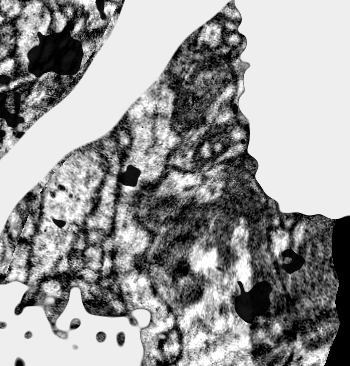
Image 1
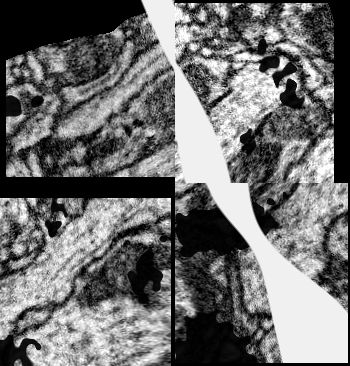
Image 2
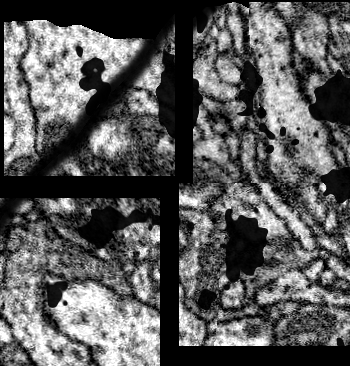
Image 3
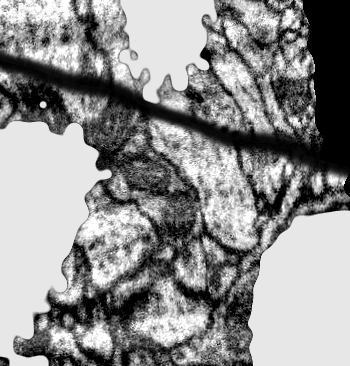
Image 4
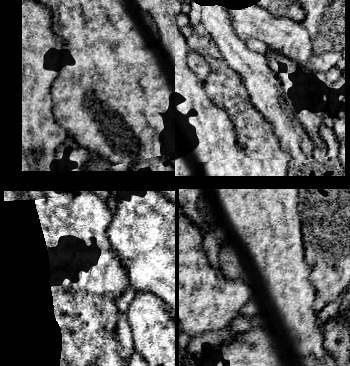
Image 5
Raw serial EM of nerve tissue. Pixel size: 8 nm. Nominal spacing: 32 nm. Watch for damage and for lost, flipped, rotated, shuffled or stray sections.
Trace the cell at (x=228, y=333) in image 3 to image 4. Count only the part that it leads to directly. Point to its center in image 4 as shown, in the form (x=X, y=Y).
(x=165, y=316)

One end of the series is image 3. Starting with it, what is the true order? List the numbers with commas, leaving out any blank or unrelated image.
3, 1, 2, 4, 5

